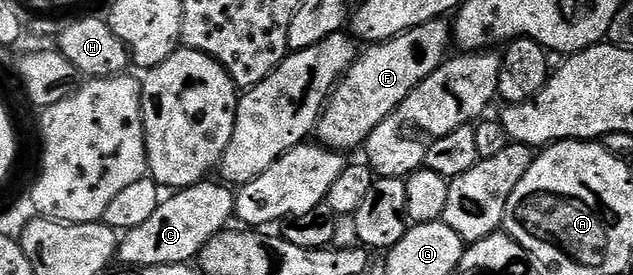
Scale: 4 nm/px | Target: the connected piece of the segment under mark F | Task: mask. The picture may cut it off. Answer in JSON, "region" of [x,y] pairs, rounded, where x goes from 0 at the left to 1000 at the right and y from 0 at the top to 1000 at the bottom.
{"region":[[[690,69],[667,84],[667,98],[654,98],[615,149],[583,160],[577,175],[581,182],[564,204],[518,349],[496,473],[504,524],[532,549],[567,545],[581,509],[585,476],[591,476],[591,462],[597,462],[597,447],[603,447],[603,433],[610,433],[610,418],[616,418],[616,404],[622,404],[622,389],[629,389],[629,375],[635,375],[660,302],[701,233],[711,193],[708,149],[711,164],[716,135],[709,80]]]}

